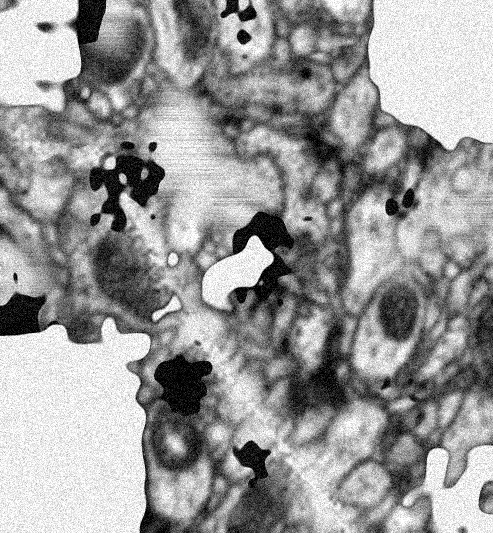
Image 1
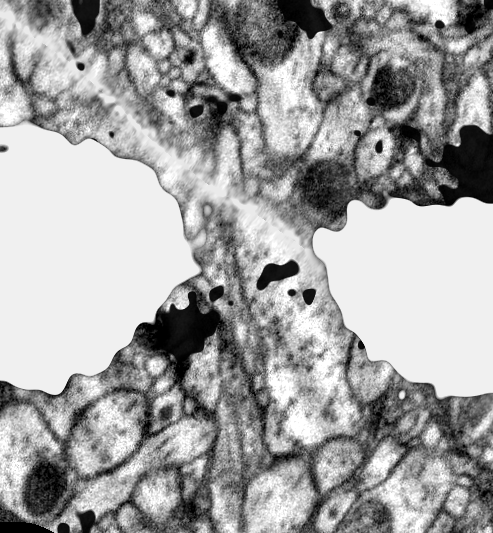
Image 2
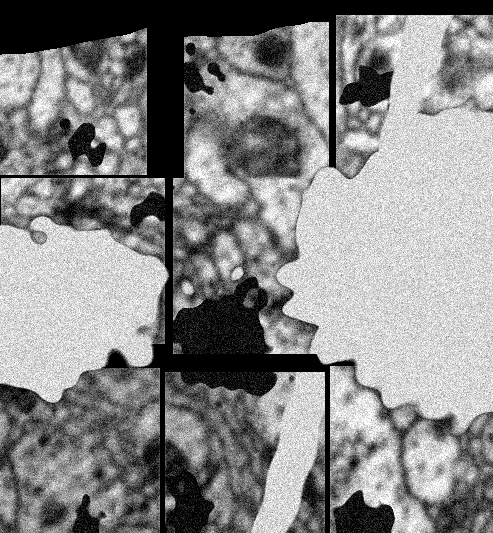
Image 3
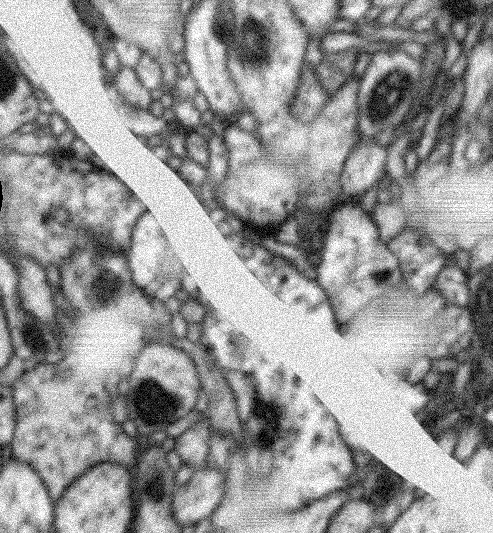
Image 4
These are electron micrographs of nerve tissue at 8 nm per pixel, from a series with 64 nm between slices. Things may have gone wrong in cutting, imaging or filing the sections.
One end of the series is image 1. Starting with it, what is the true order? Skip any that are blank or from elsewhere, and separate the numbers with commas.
1, 4, 3, 2

